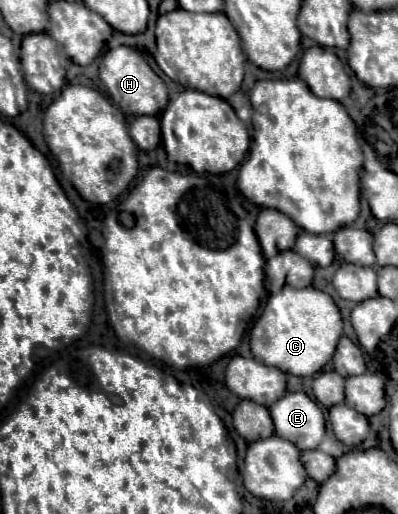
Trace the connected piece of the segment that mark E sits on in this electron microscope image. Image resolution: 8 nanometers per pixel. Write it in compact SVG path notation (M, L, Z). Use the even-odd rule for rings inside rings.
M302 391L286 393L270 405L270 415L276 435L292 441L300 451L316 449L324 439L324 415L320 407Z

